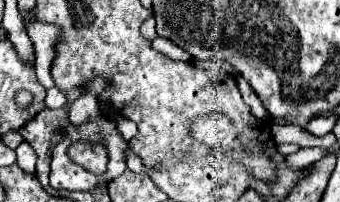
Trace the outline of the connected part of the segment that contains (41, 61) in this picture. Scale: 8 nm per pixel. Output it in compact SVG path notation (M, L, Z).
M31 18L27 25L27 34L37 52L35 60L37 80L46 89L52 88L55 83L51 77L51 64L56 54L55 47L60 39L60 30L54 24Z

